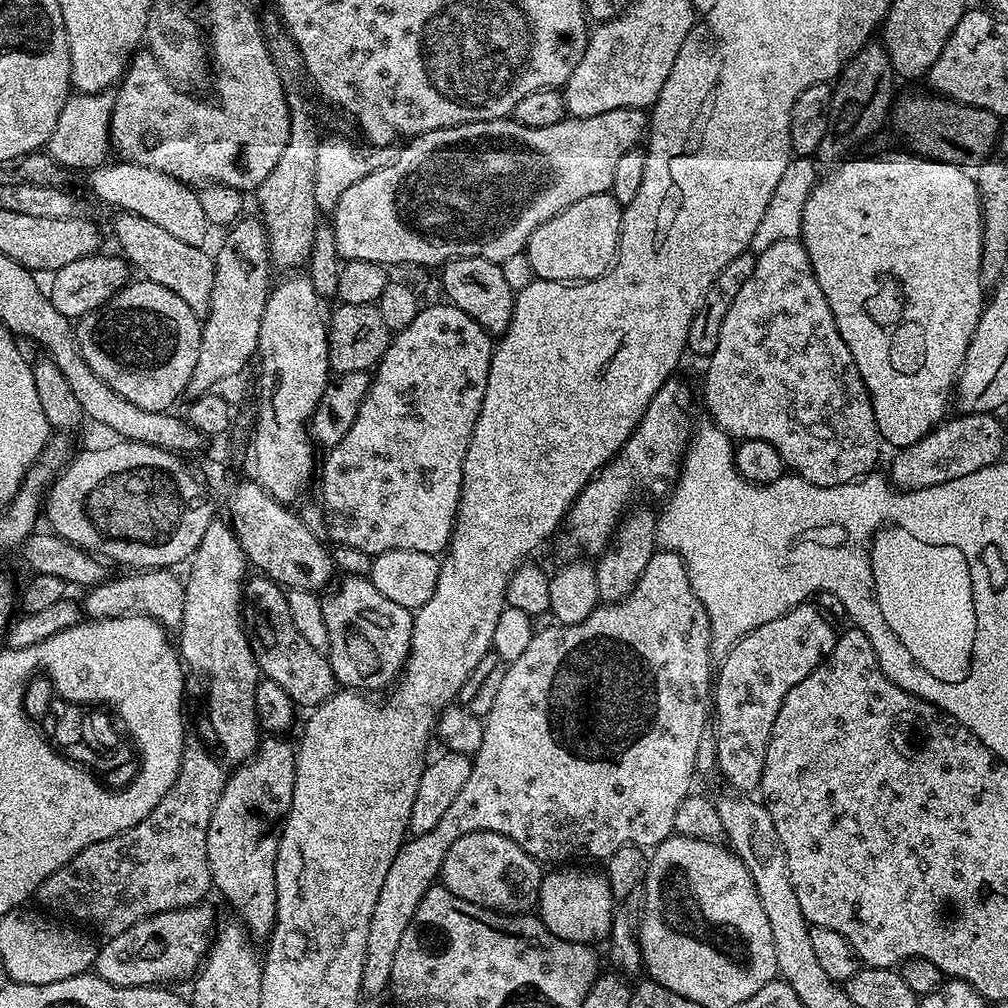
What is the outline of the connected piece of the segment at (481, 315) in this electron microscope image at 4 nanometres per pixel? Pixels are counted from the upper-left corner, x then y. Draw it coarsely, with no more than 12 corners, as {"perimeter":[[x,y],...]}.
{"perimeter":[[486,258],[439,269],[447,303],[490,334],[516,301],[503,267]]}

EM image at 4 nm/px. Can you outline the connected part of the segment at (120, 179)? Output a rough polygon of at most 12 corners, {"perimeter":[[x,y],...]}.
{"perimeter":[[128,161],[89,171],[93,194],[203,247],[199,193]]}

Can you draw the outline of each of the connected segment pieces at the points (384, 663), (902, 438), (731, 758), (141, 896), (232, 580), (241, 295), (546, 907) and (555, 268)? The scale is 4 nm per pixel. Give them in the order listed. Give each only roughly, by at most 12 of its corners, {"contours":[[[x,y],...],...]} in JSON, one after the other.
{"contours":[[[367,575],[320,602],[336,683],[397,683],[413,613]],[[973,173],[817,179],[800,240],[896,450],[980,324]],[[815,603],[741,636],[714,676],[716,764],[759,789],[786,694],[834,650]],[[185,743],[138,826],[42,882],[49,913],[121,934],[213,891],[226,771]],[[231,523],[206,526],[184,580],[178,652],[208,683],[229,765],[262,739],[262,673],[242,619],[250,564]],[[247,216],[214,252],[214,286],[186,389],[243,373],[274,265]],[[556,866],[538,919],[574,944],[603,941],[614,901],[607,875]],[[611,191],[582,198],[530,234],[533,277],[597,280],[623,217]]]}

